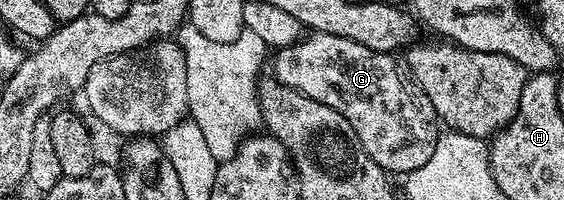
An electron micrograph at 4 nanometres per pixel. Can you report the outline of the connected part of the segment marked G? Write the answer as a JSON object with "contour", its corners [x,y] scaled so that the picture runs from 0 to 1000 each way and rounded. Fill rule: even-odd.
{"contour":[[[548,165],[525,215],[489,240],[486,275],[482,390],[594,545],[629,645],[651,785],[683,860],[723,885],[771,765],[778,690],[771,525],[702,270],[651,245],[615,185]]]}

